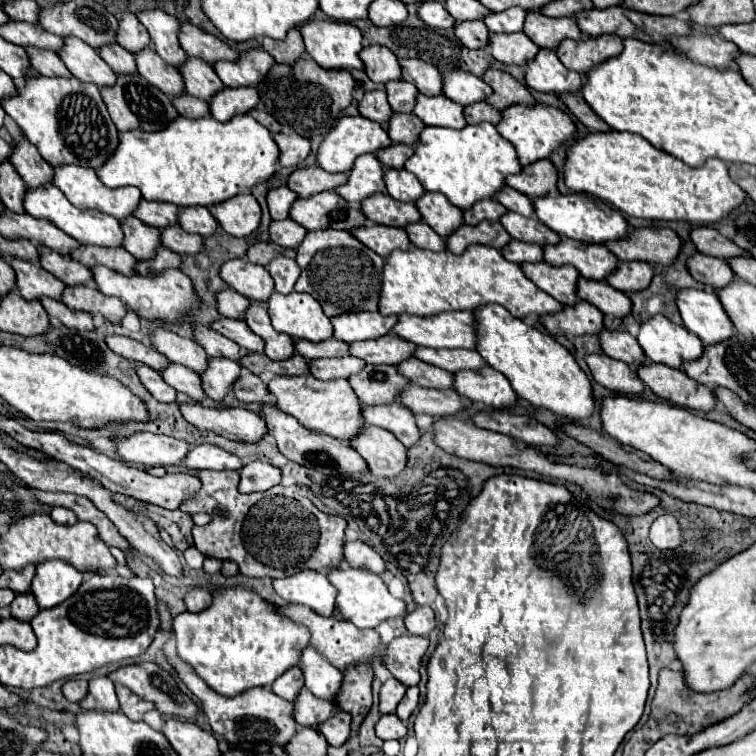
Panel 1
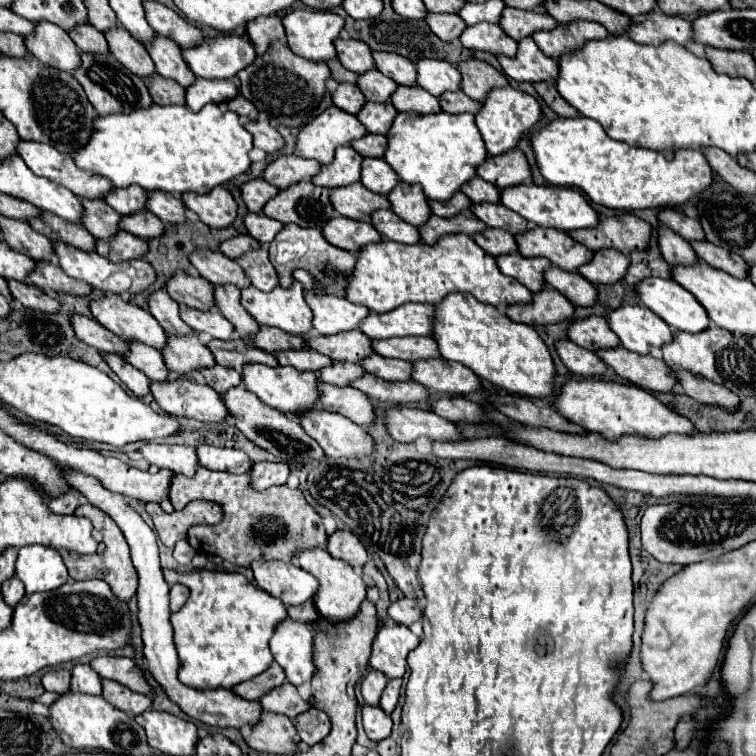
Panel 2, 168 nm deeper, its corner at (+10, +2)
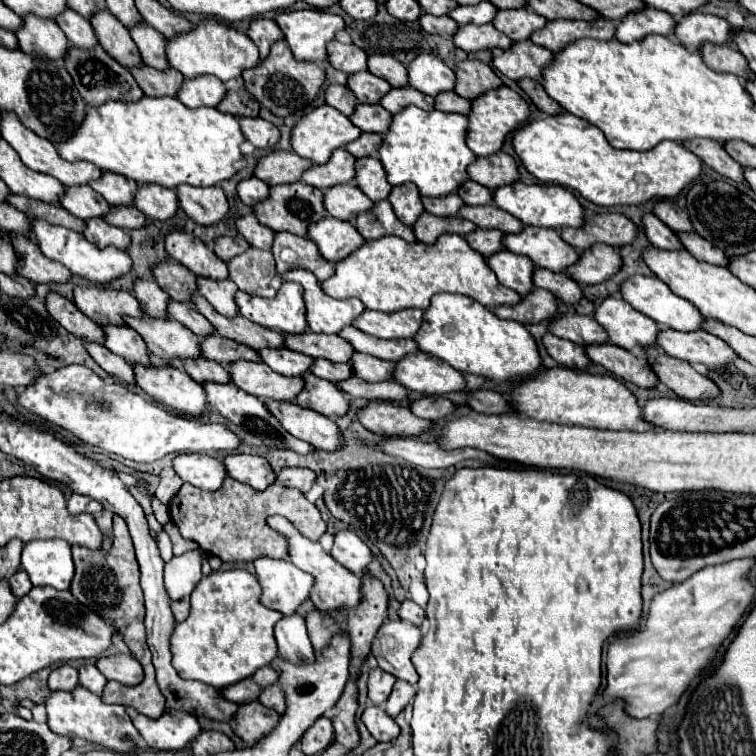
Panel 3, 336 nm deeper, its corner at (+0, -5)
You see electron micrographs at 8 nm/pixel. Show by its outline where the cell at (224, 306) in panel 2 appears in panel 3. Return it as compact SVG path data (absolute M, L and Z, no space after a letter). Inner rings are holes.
M198 276L198 292L222 314L222 316L238 316L238 308L234 304L234 294L238 286L232 280L210 280Z

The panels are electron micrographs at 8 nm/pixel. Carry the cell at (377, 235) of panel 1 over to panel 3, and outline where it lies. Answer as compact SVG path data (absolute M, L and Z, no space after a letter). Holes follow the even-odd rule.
M332 216L318 220L318 224L312 224L306 238L318 246L320 256L328 262L338 262L346 258L364 242L354 224L342 222Z

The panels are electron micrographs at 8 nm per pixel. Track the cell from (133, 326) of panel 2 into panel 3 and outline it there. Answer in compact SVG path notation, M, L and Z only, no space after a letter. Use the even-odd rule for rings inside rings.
M76 286L74 304L96 324L124 324L124 316L142 316L138 300L124 290Z

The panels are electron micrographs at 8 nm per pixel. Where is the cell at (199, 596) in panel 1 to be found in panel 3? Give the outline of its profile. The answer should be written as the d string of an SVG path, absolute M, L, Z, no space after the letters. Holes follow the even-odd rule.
M182 598L178 602L172 602L172 612L174 612L176 622L186 620L186 614L190 612L190 598Z

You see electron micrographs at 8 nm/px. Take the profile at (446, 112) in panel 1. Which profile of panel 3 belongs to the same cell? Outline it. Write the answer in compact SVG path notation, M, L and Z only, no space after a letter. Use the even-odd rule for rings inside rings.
M392 88L386 96L382 96L382 100L378 102L382 108L386 108L390 114L400 112L402 108L406 108L408 104L414 104L422 110L434 110L434 98L426 96L422 92L418 92L416 88Z

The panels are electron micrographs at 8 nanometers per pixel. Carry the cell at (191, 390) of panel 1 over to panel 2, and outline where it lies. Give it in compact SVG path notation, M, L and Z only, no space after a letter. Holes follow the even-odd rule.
M130 343L130 353L124 355L124 359L136 369L140 369L150 381L162 383L168 379L168 367L164 365L164 357L158 349L152 349L142 343Z

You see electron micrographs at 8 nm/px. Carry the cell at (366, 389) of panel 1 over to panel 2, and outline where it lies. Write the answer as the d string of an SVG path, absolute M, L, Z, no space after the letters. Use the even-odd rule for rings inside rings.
M336 363L332 367L324 367L320 371L320 379L324 383L330 383L330 385L336 385L336 387L348 387L354 379L366 375L364 367L358 363L358 365L350 365L350 363Z

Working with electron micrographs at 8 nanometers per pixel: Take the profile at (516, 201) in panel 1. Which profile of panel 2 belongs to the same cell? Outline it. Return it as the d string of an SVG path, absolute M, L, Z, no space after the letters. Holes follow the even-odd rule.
M476 177L472 181L468 181L464 187L462 187L464 193L468 193L468 197L472 197L474 203L500 203L500 189L494 187L492 183Z

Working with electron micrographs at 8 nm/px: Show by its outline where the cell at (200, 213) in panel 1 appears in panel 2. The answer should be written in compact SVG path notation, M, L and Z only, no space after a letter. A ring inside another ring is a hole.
M164 191L150 193L148 195L148 211L152 211L164 223L180 225L180 221L186 221L184 201L172 193L164 193Z

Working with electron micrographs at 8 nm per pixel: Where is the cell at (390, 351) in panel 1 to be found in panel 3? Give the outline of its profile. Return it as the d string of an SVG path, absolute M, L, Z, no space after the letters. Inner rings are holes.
M302 332L302 334L286 334L286 348L302 352L310 358L326 358L330 362L348 362L354 348L336 334L316 334L316 332Z

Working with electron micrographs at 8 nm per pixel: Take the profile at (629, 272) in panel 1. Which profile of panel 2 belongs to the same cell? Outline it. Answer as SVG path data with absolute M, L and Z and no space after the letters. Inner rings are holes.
M602 249L594 253L594 259L578 269L582 277L586 277L594 285L614 285L620 279L624 279L626 271L630 267L628 255L616 251L616 249Z

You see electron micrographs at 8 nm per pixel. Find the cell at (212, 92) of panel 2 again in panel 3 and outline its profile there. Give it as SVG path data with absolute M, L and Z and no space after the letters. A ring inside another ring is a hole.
M198 76L182 82L178 100L188 108L216 106L226 94L224 84L216 76Z

